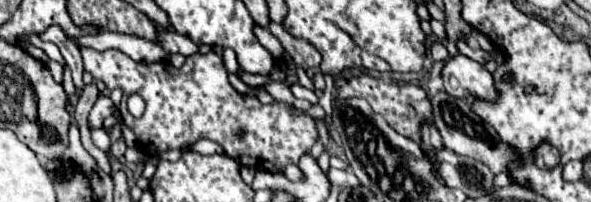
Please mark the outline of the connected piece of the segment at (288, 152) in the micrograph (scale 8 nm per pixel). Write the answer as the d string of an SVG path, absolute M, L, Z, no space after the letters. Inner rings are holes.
M78 45L78 49L82 53L84 71L88 71L94 79L104 81L108 89L116 89L116 87L122 89L124 97L120 103L120 113L122 113L124 123L134 131L134 135L138 139L136 141L138 149L144 155L180 149L184 145L196 143L198 139L212 139L212 141L220 143L224 147L224 151L244 167L256 167L256 169L264 169L264 171L272 171L272 173L282 173L286 165L290 165L290 163L296 165L302 155L310 153L312 145L320 137L314 119L308 115L292 113L292 103L274 101L270 105L264 105L254 95L248 97L248 95L238 93L232 87L232 83L228 81L228 73L224 71L220 57L212 51L206 55L200 55L200 53L190 55L190 57L186 57L186 63L180 69L176 69L168 63L140 63L114 49L94 51L94 49L82 47L82 45ZM130 95L140 95L146 103L146 111L140 119L134 119L126 109L126 99Z

